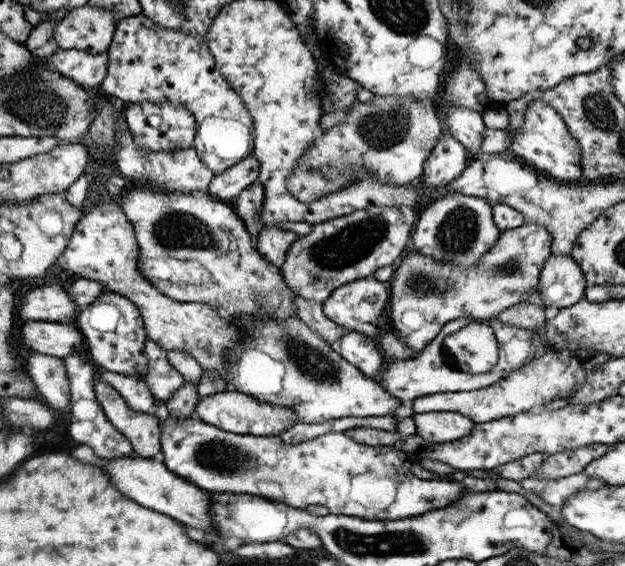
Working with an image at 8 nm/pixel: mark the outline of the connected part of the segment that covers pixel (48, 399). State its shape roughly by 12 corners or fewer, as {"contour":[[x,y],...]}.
{"contour":[[31,352],[27,370],[40,401],[64,412],[70,384],[64,360]]}

